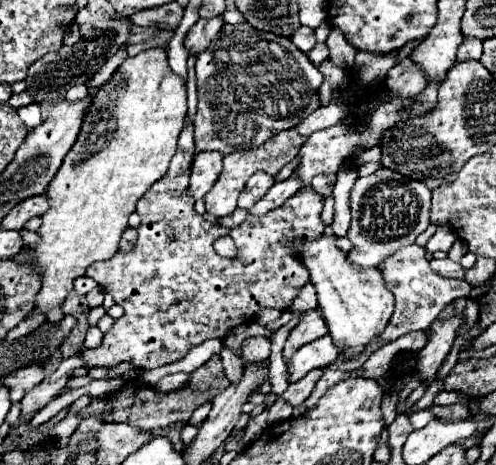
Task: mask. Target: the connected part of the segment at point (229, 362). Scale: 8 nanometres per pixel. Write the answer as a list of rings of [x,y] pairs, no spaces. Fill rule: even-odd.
[[[226,347],[222,349],[220,357],[224,361],[224,373],[226,373],[228,381],[230,383],[238,383],[238,379],[242,379],[242,375],[244,375],[244,367],[242,367],[240,359],[230,349],[226,349]]]

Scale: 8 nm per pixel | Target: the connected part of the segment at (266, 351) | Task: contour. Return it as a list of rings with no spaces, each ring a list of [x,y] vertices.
[[[248,337],[242,341],[242,355],[246,361],[258,361],[270,357],[270,339],[268,337]]]

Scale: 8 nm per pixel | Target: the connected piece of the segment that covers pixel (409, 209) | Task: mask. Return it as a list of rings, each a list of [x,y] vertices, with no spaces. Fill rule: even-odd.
[[[380,167],[370,177],[358,177],[350,193],[352,221],[346,237],[354,247],[348,251],[348,263],[358,267],[376,267],[400,247],[412,245],[430,223],[430,199],[432,193],[424,183],[386,167]]]

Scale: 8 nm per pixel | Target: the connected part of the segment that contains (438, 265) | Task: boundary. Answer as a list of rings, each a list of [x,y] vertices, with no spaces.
[[[446,257],[446,259],[432,259],[432,261],[430,261],[430,267],[432,267],[434,271],[438,271],[438,275],[464,279],[464,269],[462,269],[458,263],[450,261],[448,257]]]

